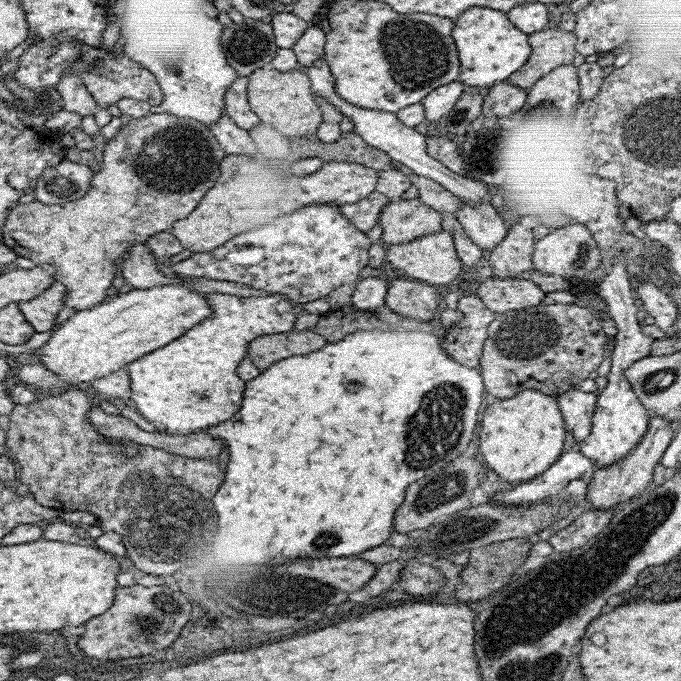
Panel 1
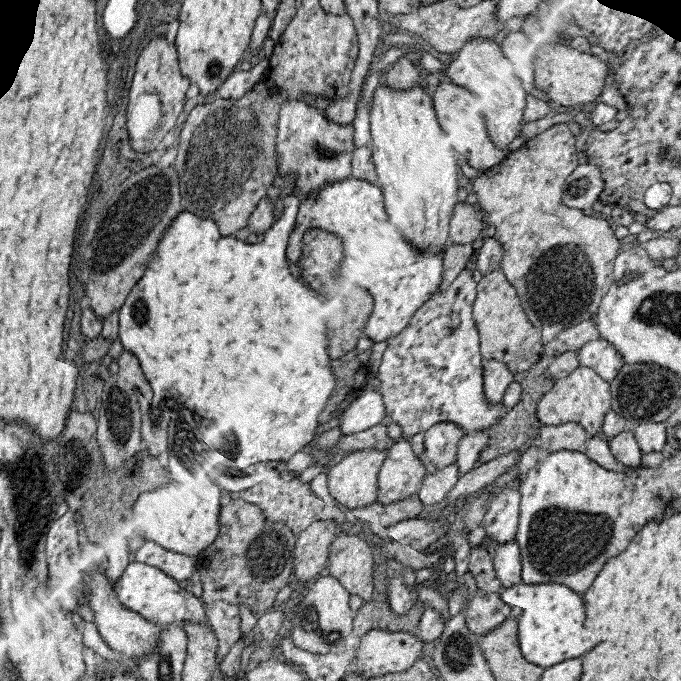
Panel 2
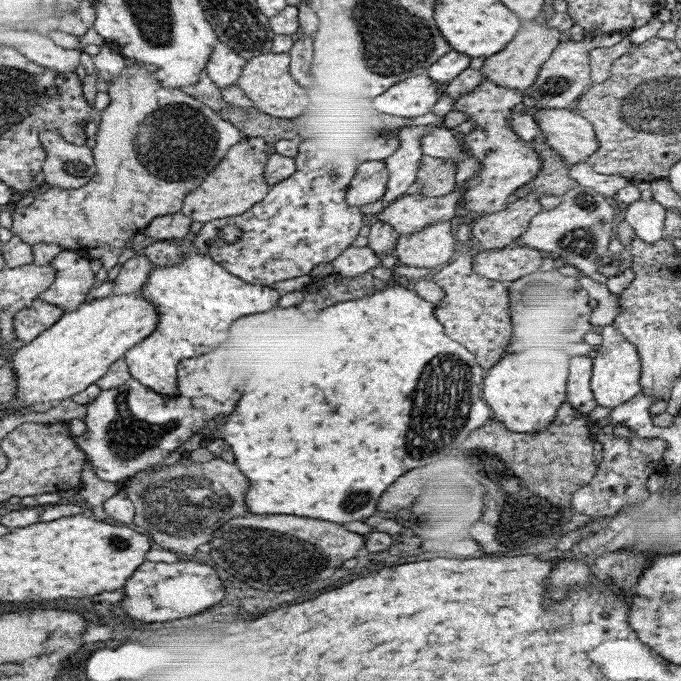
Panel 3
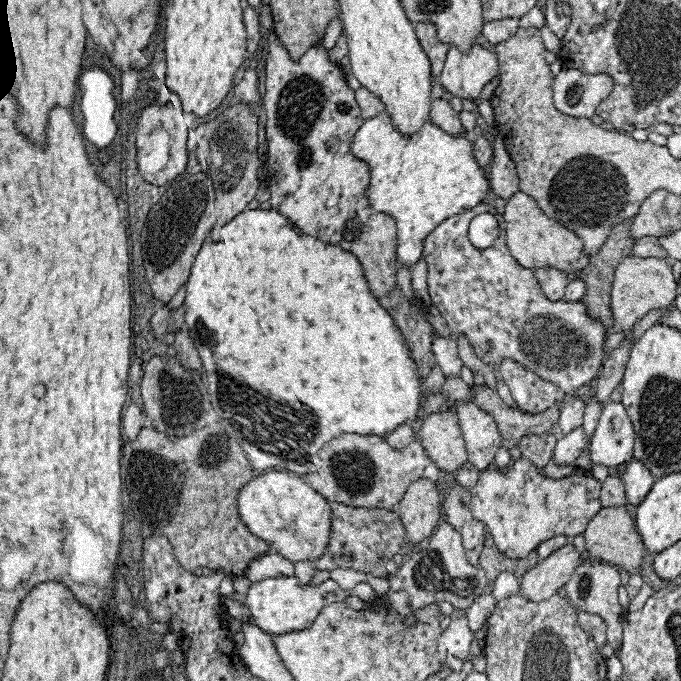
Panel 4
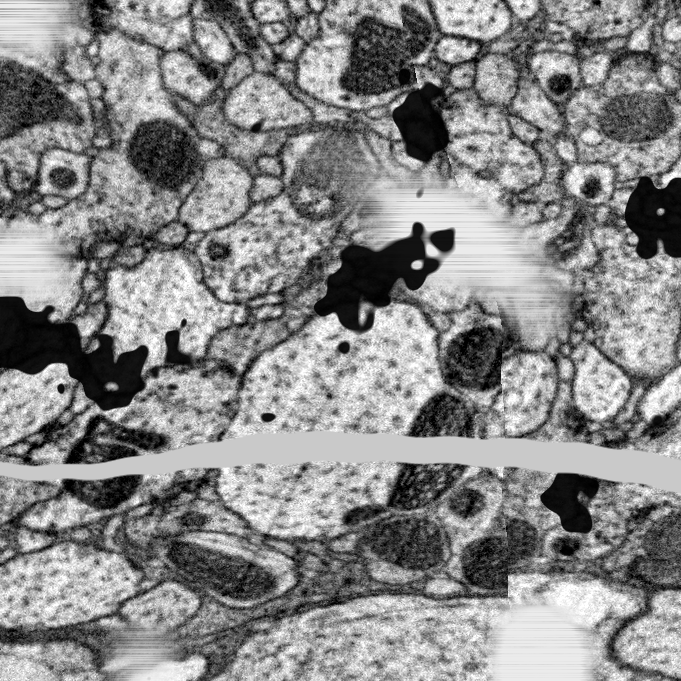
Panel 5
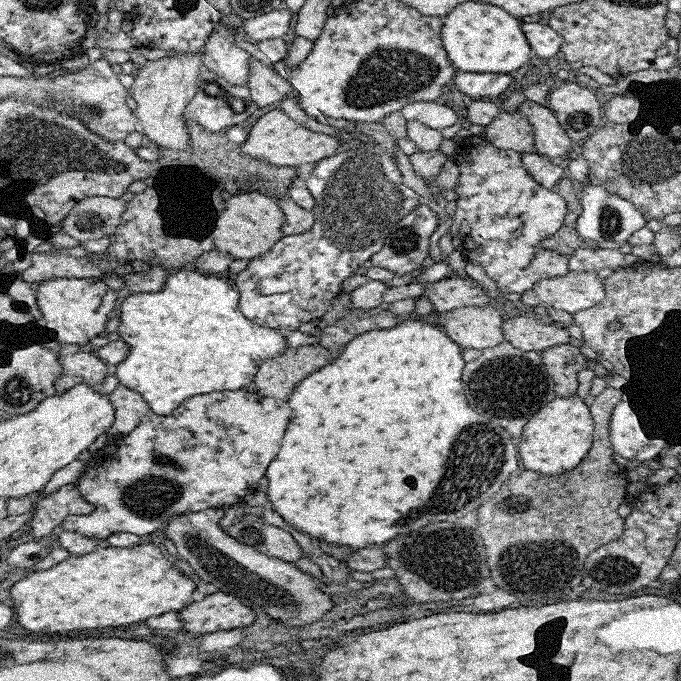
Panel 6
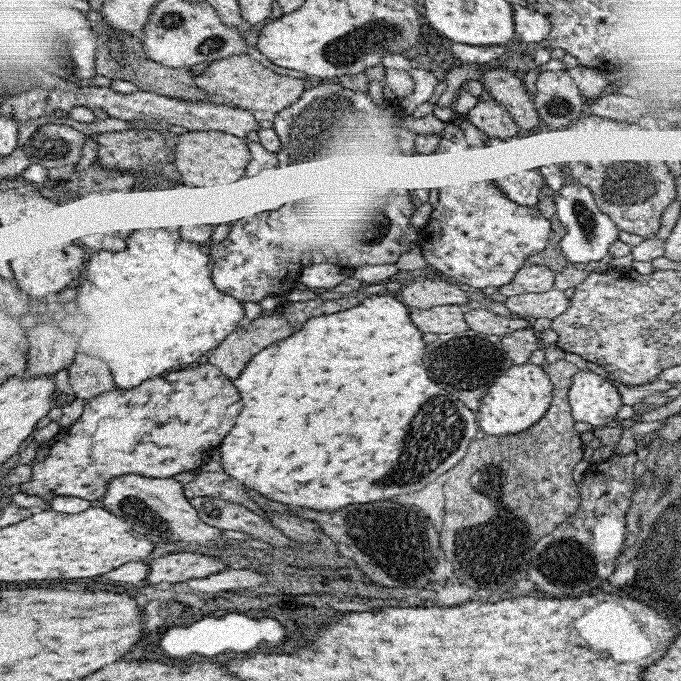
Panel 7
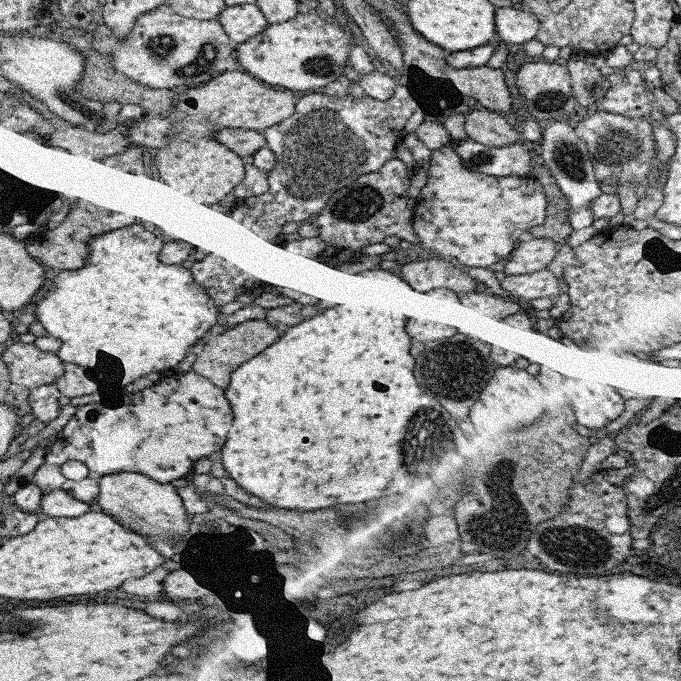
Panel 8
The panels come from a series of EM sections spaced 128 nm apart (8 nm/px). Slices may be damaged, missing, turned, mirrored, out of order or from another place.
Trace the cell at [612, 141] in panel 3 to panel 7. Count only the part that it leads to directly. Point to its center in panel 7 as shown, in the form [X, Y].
[633, 188]

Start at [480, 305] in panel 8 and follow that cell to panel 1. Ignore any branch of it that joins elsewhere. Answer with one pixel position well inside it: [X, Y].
[502, 295]

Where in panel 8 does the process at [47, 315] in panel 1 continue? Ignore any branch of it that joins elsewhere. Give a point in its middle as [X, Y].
[7, 273]

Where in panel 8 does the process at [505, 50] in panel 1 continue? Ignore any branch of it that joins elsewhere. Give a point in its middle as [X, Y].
[453, 16]

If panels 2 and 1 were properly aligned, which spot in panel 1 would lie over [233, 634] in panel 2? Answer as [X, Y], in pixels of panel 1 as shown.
[620, 329]

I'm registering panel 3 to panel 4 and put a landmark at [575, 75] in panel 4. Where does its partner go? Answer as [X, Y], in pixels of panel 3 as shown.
[46, 170]

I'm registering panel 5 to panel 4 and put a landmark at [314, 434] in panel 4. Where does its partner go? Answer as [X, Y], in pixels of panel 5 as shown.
[454, 395]

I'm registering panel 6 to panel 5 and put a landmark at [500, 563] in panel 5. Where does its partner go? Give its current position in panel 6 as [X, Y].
[543, 572]

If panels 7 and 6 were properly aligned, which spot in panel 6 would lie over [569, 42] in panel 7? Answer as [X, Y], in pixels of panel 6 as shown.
[583, 54]

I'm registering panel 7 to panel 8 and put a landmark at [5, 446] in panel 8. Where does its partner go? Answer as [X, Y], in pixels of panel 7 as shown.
[10, 445]

